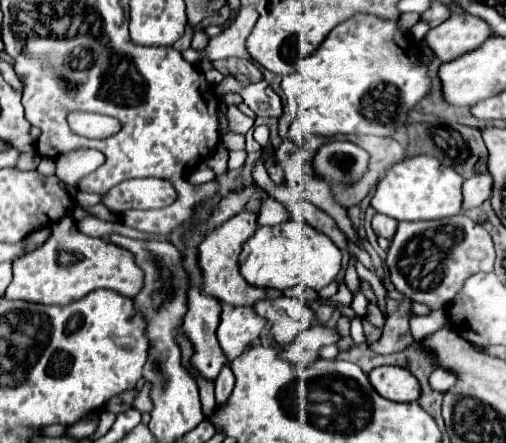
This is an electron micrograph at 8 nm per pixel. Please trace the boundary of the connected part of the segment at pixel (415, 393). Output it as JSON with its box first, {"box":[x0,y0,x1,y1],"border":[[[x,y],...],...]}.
{"box":[370,367,420,403],"border":[[[376,367],[370,371],[372,387],[386,399],[396,403],[414,403],[420,397],[418,379],[404,367]]]}

